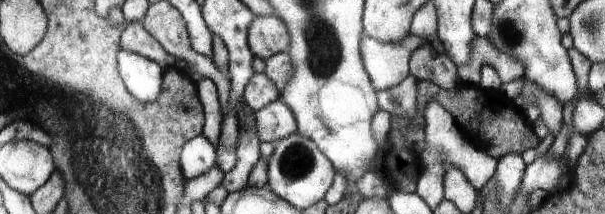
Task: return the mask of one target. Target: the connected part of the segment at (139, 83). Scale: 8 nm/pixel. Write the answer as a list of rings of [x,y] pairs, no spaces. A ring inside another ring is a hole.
[[[121,49],[119,71],[126,87],[143,103],[156,103],[163,93],[166,70],[153,59]]]

